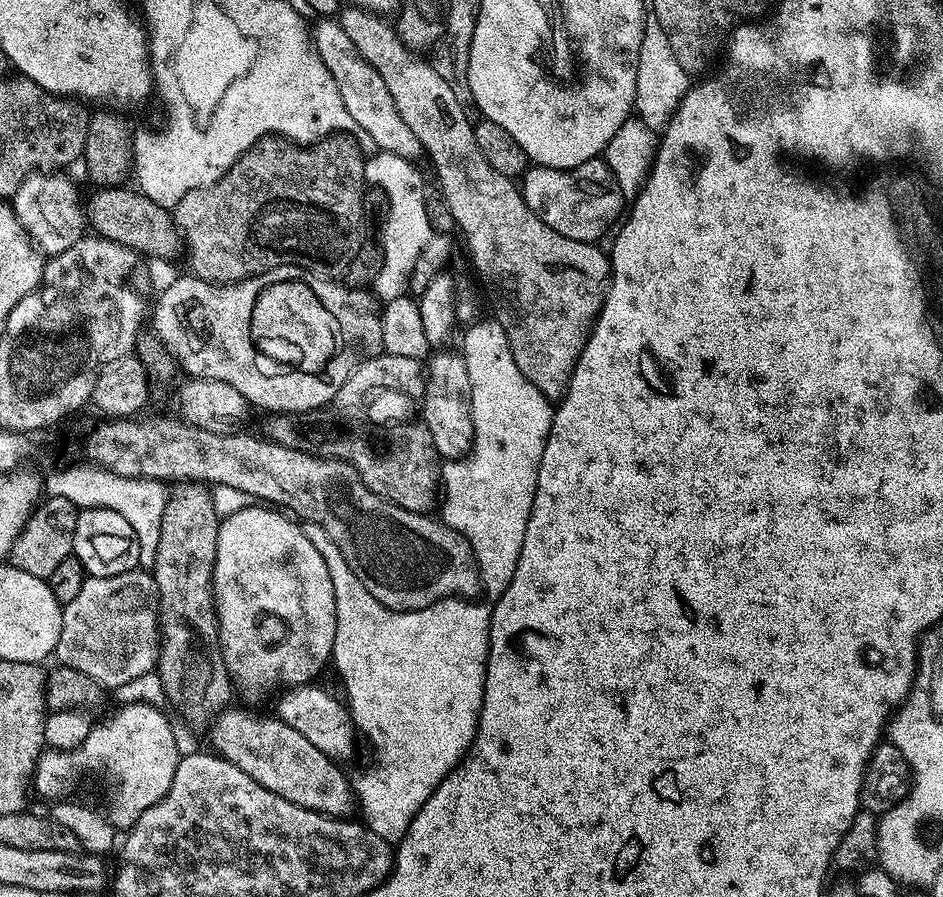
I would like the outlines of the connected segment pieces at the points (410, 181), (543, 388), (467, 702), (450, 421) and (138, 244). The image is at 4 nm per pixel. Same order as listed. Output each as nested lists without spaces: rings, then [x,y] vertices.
[[[380,151],[380,160],[372,157],[372,164],[365,164],[368,172],[367,180],[376,180],[376,184],[384,184],[388,188],[388,196],[392,195],[392,220],[388,220],[388,229],[382,233],[384,240],[384,261],[376,272],[377,301],[387,302],[405,295],[408,289],[408,274],[418,262],[418,254],[422,254],[422,246],[434,235],[434,228],[428,221],[428,204],[424,201],[424,192],[420,189],[420,172],[417,165],[410,160],[384,160],[384,152]]]
[[[353,6],[345,7],[338,19],[350,42],[358,46],[358,54],[386,82],[402,122],[418,138],[423,155],[428,155],[444,204],[468,239],[472,264],[496,299],[492,314],[506,332],[518,370],[549,401],[559,401],[604,304],[610,279],[609,253],[603,252],[599,243],[558,234],[526,206],[520,184],[498,174],[478,150],[473,121],[468,121],[465,105],[454,98],[450,82],[425,57],[423,60],[419,51],[404,45],[391,19]]]
[[[305,523],[303,529],[306,538],[310,538],[310,542],[314,542],[314,547],[317,548],[318,554],[322,554],[322,558],[326,562],[326,570],[330,570],[330,582],[334,582],[336,637],[334,638],[331,663],[334,665],[334,668],[336,664],[336,672],[340,675],[341,682],[344,683],[345,694],[348,695],[346,711],[354,725],[355,731],[359,735],[361,732],[368,739],[369,746],[372,747],[372,764],[366,765],[361,772],[356,772],[350,776],[352,794],[355,803],[358,805],[358,812],[364,815],[361,816],[363,823],[367,824],[370,830],[374,830],[374,834],[378,834],[378,838],[387,840],[389,844],[395,846],[399,844],[401,838],[406,834],[410,822],[414,822],[414,814],[418,814],[418,810],[427,802],[430,794],[434,794],[436,787],[464,759],[465,754],[468,752],[468,747],[472,745],[472,739],[476,737],[476,727],[478,726],[478,718],[482,710],[482,698],[484,697],[484,679],[486,678],[486,662],[488,661],[488,631],[490,630],[492,610],[487,603],[485,605],[471,604],[473,601],[468,598],[440,600],[437,604],[431,604],[422,610],[414,610],[413,612],[395,612],[390,610],[386,606],[382,606],[382,602],[378,602],[378,598],[374,598],[374,594],[370,594],[370,590],[366,590],[366,586],[358,583],[354,570],[350,570],[346,558],[342,558],[338,546],[334,546],[334,542],[330,542],[330,538],[326,534],[326,530],[322,530],[322,526]]]
[[[444,350],[433,351],[426,360],[422,423],[430,430],[430,438],[434,438],[434,446],[441,457],[460,458],[472,445],[470,374],[466,370],[466,362],[459,351],[440,351]]]
[[[100,186],[96,193],[86,200],[86,224],[95,235],[105,240],[113,240],[127,248],[133,248],[145,258],[152,256],[172,256],[181,247],[180,233],[176,231],[176,222],[169,209],[150,202],[143,192],[135,187]]]

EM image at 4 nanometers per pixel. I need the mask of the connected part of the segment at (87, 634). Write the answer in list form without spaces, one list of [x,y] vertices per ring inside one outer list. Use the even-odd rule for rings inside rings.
[[[133,570],[113,576],[88,576],[82,582],[82,590],[78,590],[74,602],[63,605],[61,616],[62,630],[54,653],[55,659],[86,674],[93,685],[124,688],[142,679],[151,668],[153,671],[157,667],[162,645],[160,595],[151,571]]]

